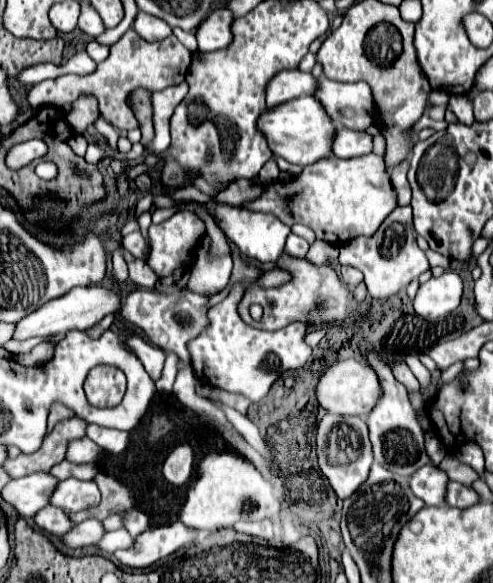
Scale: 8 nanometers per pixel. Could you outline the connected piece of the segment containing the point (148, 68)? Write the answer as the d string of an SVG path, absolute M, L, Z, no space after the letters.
M131 28L111 46L109 56L101 64L97 64L97 70L93 74L87 74L87 76L65 74L53 80L43 80L31 88L29 102L35 106L47 106L47 104L63 106L63 104L73 104L81 96L93 96L99 102L99 114L109 124L121 130L131 130L131 128L137 128L139 124L125 100L129 94L129 88L143 86L149 90L163 90L167 86L179 84L185 80L189 64L191 64L191 52L175 36L169 36L161 42L145 42Z

